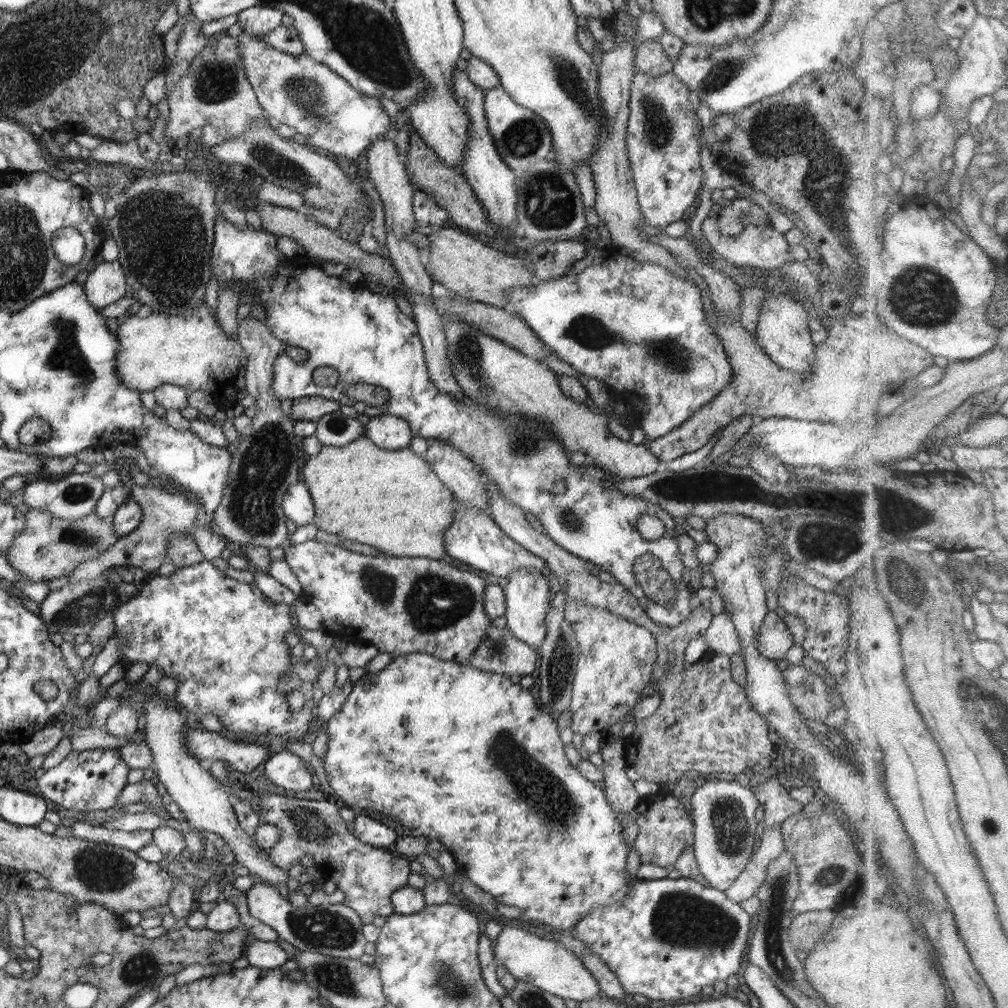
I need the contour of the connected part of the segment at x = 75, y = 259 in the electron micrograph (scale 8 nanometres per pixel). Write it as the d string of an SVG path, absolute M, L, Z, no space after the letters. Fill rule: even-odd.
M64 227L53 232L52 247L55 257L64 264L75 265L82 260L86 243L78 230Z

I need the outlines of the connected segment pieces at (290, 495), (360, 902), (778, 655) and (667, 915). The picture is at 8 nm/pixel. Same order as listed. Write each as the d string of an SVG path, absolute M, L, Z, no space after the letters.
M298 481L283 494L282 508L287 518L296 526L308 526L313 523L315 508L304 481Z
M267 791L257 794L253 800L262 823L280 829L278 842L268 850L276 866L288 871L291 866L300 863L306 854L310 854L318 869L325 869L325 878L336 881L337 888L345 894L343 903L358 914L363 924L372 923L376 916L388 917L394 913L390 895L408 885L411 859L358 840L340 817L341 805L327 797L308 800L290 793Z
M780 611L766 614L756 640L759 653L773 661L784 660L786 652L794 644Z
M665 877L636 881L620 902L590 911L571 931L606 963L629 996L642 994L651 1000L684 1002L698 995L704 986L722 985L730 975L737 974L748 946L750 924L752 915L730 900L725 892L691 878Z

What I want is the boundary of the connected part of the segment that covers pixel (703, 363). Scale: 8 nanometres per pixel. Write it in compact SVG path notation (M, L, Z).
M587 247L587 253L584 258L578 259L573 262L564 274L559 277L547 280L536 281L533 285L527 287L513 288L507 294L508 309L516 312L523 321L527 324L534 335L538 336L548 349L553 352L558 359L568 362L574 370L578 370L580 374L586 374L590 378L595 378L616 390L628 390L628 392L638 392L638 396L644 396L646 388L654 388L654 418L648 420L640 420L638 423L645 432L645 439L642 445L646 446L647 442L655 438L660 438L674 428L678 428L686 419L690 418L695 412L706 406L716 395L723 391L733 379L734 373L729 363L729 358L723 350L721 340L717 337L708 325L704 309L702 308L702 298L700 297L700 289L696 287L696 283L692 279L684 276L674 276L665 266L654 264L650 262L640 262L626 254L619 252L617 248L609 247L598 249L596 247Z

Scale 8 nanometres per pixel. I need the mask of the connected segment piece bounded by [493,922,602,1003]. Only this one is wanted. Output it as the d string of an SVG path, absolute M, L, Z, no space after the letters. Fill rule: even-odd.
M516 922L504 924L496 938L493 951L495 960L505 966L515 979L532 983L564 1000L576 1000L581 1003L602 995L598 981L582 964L580 958L554 938L538 937L530 933L524 925Z

